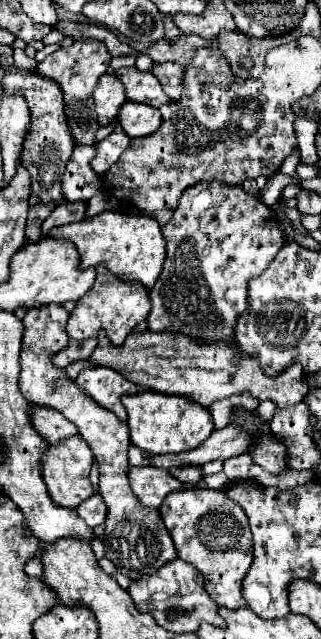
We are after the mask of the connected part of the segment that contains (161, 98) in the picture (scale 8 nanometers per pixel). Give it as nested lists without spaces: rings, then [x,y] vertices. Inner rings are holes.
[[[124,67],[114,71],[118,77],[126,77],[126,95],[130,101],[146,103],[152,107],[160,107],[164,103],[170,103],[170,99],[164,95],[158,79],[152,73],[138,71],[136,67]]]

